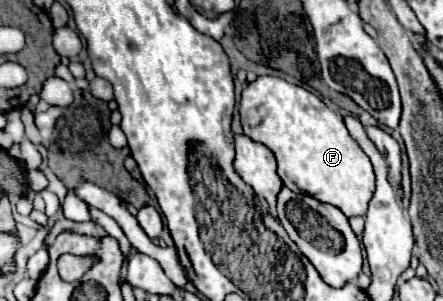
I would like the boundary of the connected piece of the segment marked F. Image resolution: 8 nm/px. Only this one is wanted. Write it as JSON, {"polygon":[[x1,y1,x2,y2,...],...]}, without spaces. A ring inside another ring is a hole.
{"polygon":[[258,76,242,90,240,122,246,136,272,150,284,186,328,202,348,218,366,214,376,188,372,164,346,132,342,116,330,110,318,96,284,78]]}

